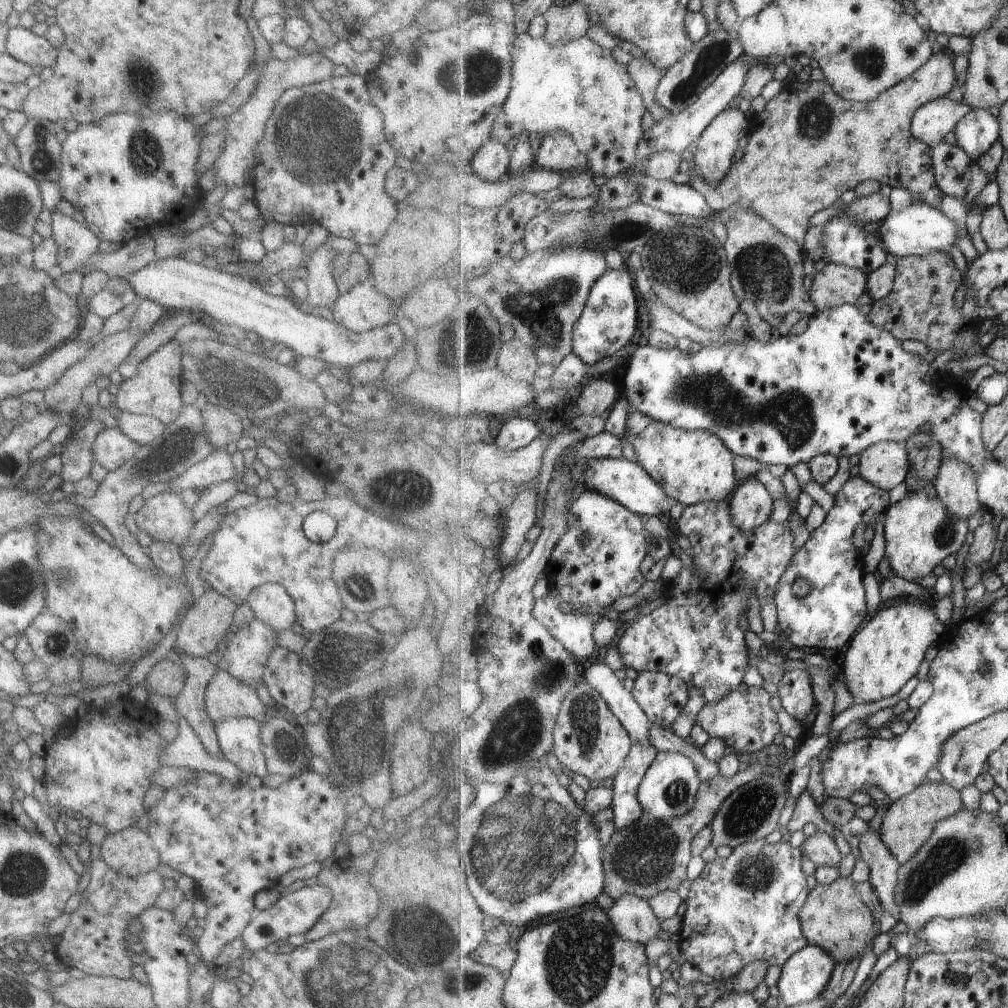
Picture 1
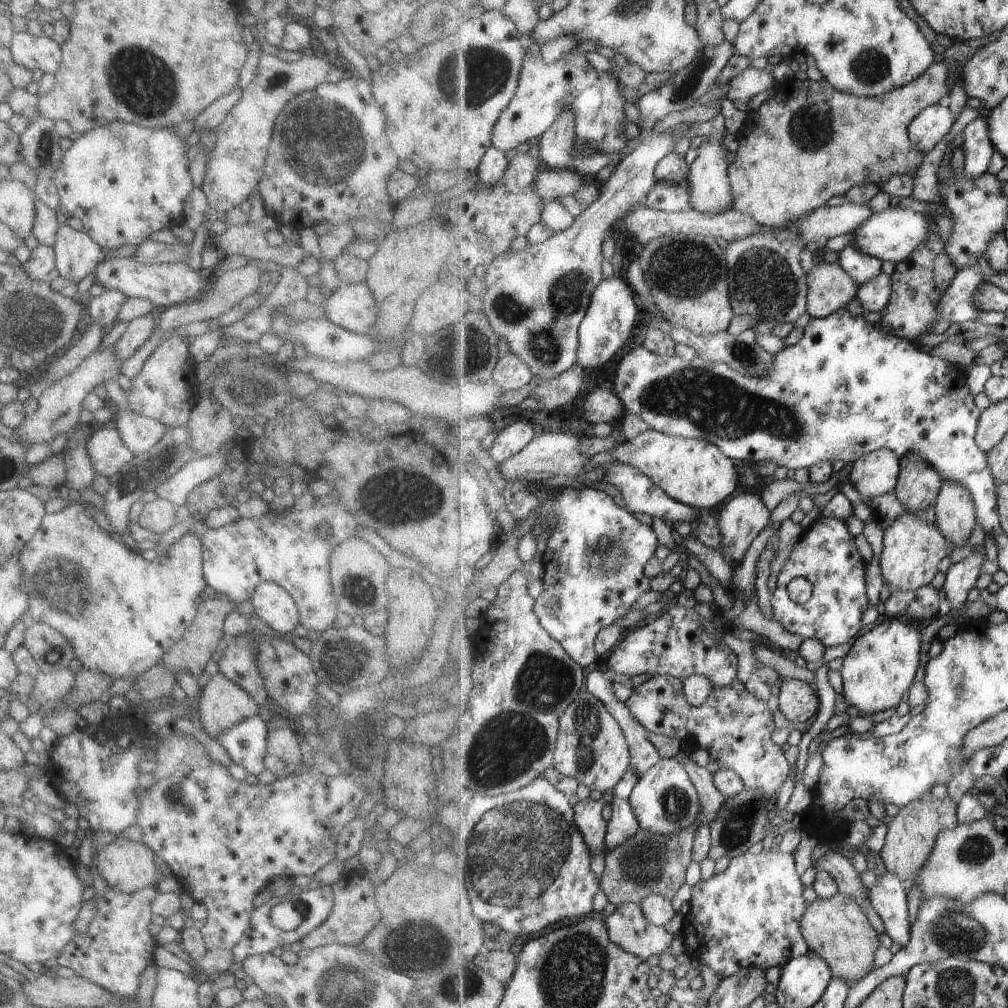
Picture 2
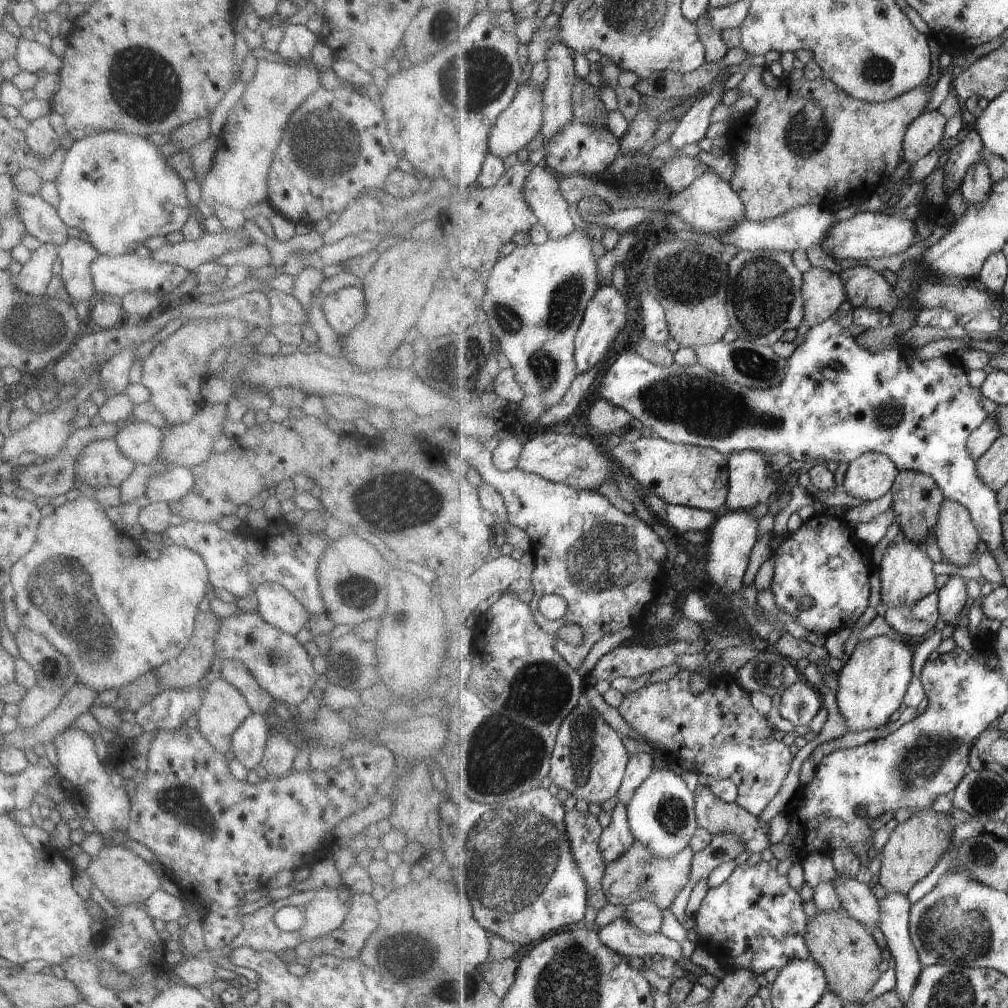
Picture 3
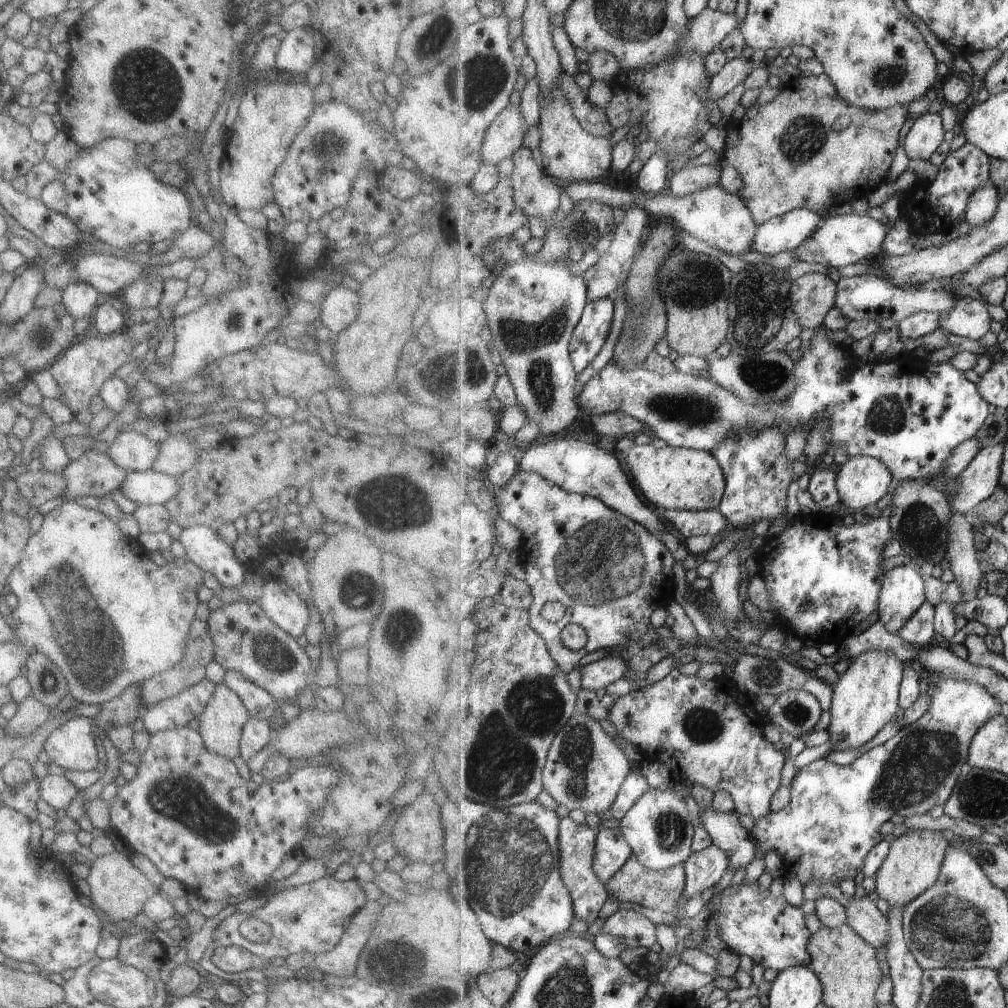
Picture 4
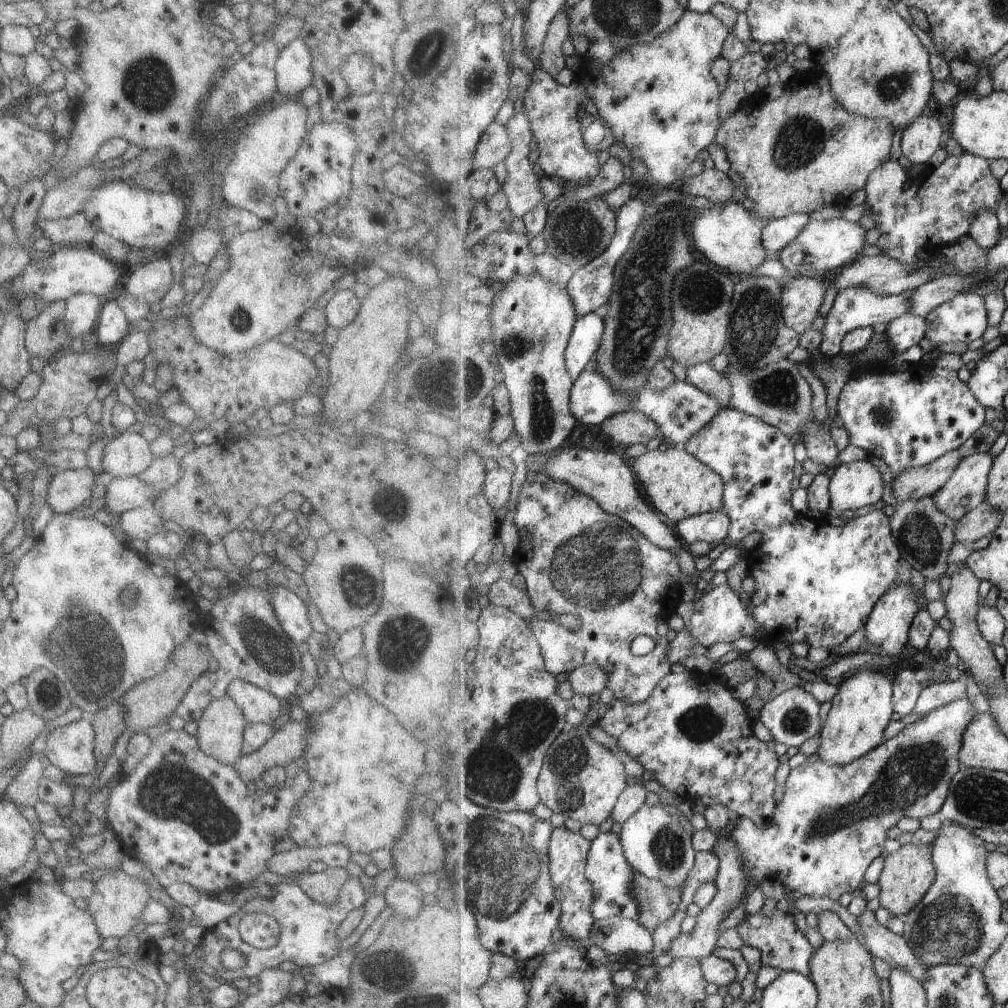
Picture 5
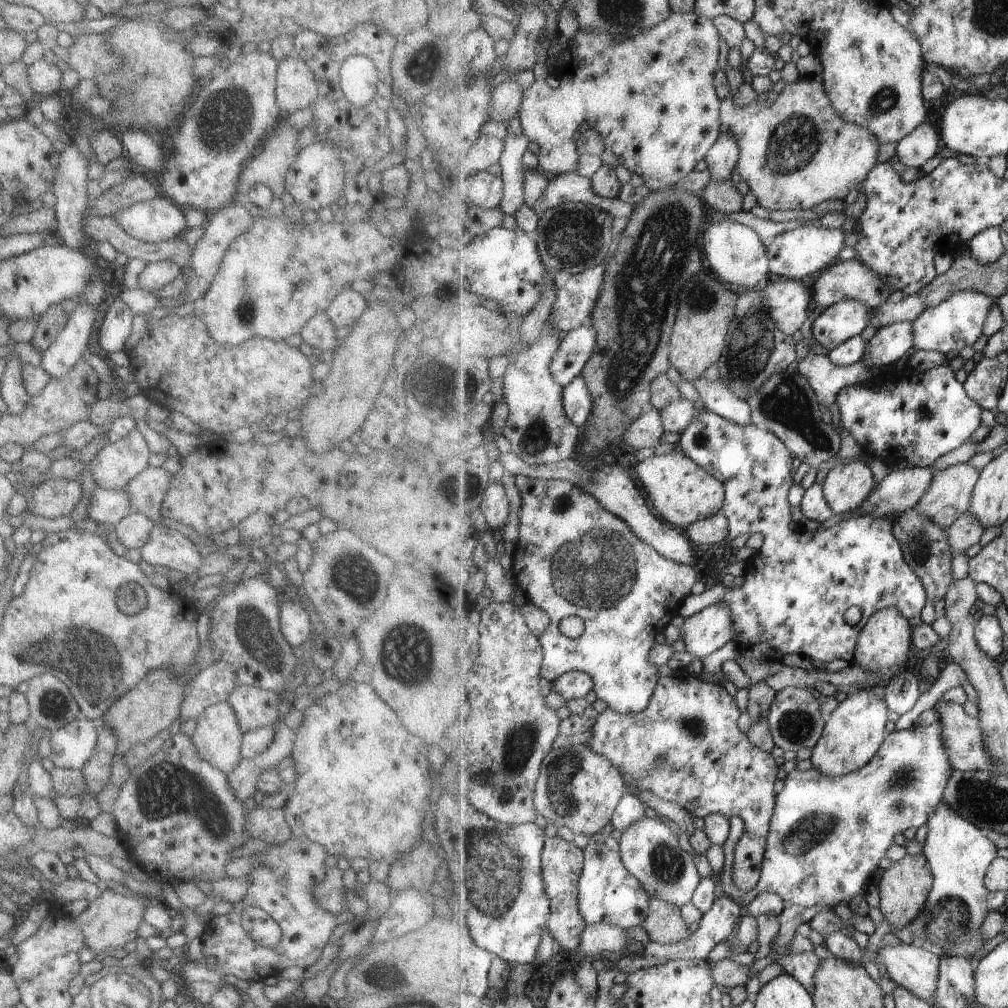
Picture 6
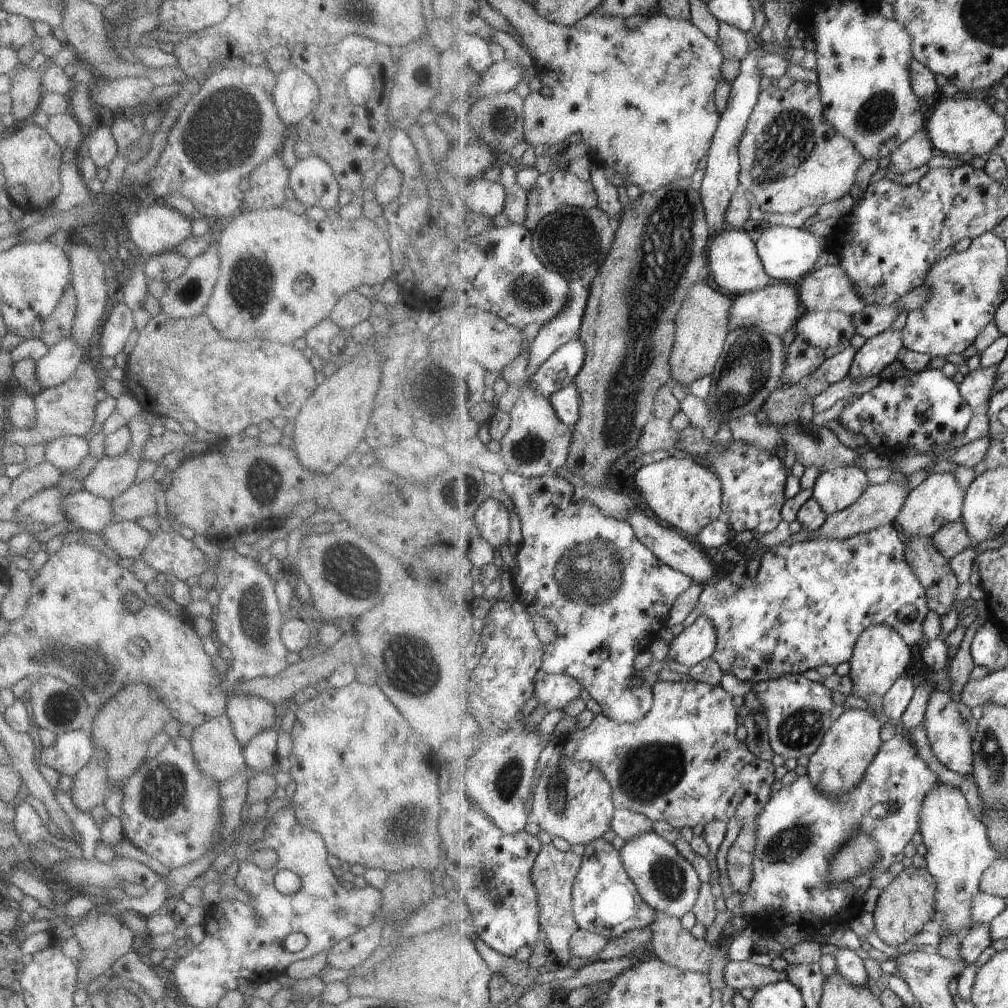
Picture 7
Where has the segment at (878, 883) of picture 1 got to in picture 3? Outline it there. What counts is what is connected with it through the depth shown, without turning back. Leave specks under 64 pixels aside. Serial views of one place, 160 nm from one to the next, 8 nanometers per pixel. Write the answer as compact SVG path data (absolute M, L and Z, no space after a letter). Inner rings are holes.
M888 893L884 899L880 900L880 929L886 936L888 950L891 952L891 956L895 962L896 985L893 990L899 993L905 1004L918 985L921 973L925 967L921 962L916 942L913 940L910 932L911 910L912 900L903 893Z

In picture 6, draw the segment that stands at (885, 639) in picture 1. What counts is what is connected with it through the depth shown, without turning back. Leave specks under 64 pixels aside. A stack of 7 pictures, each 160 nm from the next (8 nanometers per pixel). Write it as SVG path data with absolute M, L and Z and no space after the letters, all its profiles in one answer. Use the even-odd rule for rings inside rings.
M872 688L847 695L847 698L831 713L824 728L824 735L811 750L809 758L812 766L821 770L826 777L839 778L861 770L871 762L889 734L887 726L889 707L885 698L881 699Z

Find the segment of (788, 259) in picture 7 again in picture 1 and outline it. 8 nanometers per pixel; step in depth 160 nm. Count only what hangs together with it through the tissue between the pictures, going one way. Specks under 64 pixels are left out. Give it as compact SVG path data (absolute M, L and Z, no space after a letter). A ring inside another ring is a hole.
M914 203L903 212L892 211L890 216L881 222L878 232L885 248L898 259L910 255L929 256L932 252L948 253L952 246L959 244L957 222L928 203Z

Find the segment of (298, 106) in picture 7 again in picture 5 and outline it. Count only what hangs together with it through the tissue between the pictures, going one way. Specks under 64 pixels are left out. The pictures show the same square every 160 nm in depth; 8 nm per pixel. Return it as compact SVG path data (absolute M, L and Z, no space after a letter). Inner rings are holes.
M299 36L278 51L274 64L274 81L277 94L298 97L301 90L312 84L312 58Z

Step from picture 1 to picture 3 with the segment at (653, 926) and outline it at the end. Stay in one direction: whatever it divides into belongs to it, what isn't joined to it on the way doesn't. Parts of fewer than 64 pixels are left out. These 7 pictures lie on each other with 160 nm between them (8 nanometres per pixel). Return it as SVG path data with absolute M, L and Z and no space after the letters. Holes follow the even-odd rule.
M621 917L600 930L600 939L615 952L631 958L642 958L646 961L655 954L683 960L679 941L666 937L663 933L650 935L637 929L627 919Z

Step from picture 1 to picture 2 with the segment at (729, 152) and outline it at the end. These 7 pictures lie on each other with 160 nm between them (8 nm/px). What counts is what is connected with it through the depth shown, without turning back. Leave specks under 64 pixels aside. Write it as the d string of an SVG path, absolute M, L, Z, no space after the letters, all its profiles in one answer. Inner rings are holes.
M727 130L719 139L711 139L700 146L697 149L696 160L690 166L691 176L688 187L692 194L693 209L710 215L718 215L734 208L734 196L728 172L730 164L727 164L727 160L725 160L727 149L725 150L719 142L724 135L729 136Z

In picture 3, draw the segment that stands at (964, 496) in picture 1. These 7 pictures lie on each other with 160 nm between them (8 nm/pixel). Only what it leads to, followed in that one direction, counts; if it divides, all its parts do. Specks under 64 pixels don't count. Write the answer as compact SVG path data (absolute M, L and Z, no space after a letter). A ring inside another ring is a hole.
M946 498L936 528L936 542L943 559L959 568L979 566L977 544L981 540L980 529L973 522L970 510Z

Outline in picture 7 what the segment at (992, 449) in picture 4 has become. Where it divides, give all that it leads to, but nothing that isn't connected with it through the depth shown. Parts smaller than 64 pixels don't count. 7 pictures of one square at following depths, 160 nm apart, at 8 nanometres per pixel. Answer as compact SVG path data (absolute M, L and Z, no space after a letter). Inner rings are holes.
M931 473L908 496L904 507L895 520L895 525L905 539L911 537L932 537L947 523L961 520L964 510L964 498L967 490L953 473Z

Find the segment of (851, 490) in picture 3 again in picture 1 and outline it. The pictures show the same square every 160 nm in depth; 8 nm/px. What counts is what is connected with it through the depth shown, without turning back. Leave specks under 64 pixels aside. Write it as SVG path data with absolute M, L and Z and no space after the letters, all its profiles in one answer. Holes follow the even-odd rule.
M886 441L869 446L859 455L859 473L870 484L893 491L912 471L905 443Z

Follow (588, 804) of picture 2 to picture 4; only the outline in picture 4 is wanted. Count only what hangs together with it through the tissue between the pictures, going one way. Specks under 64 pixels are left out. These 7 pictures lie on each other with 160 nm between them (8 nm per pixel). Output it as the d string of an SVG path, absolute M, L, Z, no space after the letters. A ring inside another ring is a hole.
M565 817L560 822L560 873L564 878L565 886L572 894L575 905L576 920L583 920L587 926L600 918L600 912L610 897L606 884L603 884L594 869L594 856L598 832L589 826L577 824L571 818Z

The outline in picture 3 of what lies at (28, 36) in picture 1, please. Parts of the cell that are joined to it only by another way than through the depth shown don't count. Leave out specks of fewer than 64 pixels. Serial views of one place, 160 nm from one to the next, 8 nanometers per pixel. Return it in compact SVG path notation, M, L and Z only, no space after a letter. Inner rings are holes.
M20 37L16 42L16 49L12 56L21 71L35 73L37 70L45 70L46 74L57 74L61 66L61 60L50 49L46 49L35 40Z

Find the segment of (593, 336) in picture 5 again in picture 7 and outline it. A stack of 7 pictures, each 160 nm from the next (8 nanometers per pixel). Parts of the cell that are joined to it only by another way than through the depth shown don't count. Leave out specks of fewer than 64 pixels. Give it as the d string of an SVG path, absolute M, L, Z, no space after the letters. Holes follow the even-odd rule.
M577 339L564 344L529 378L530 384L543 396L550 397L574 382L584 367L587 348Z

